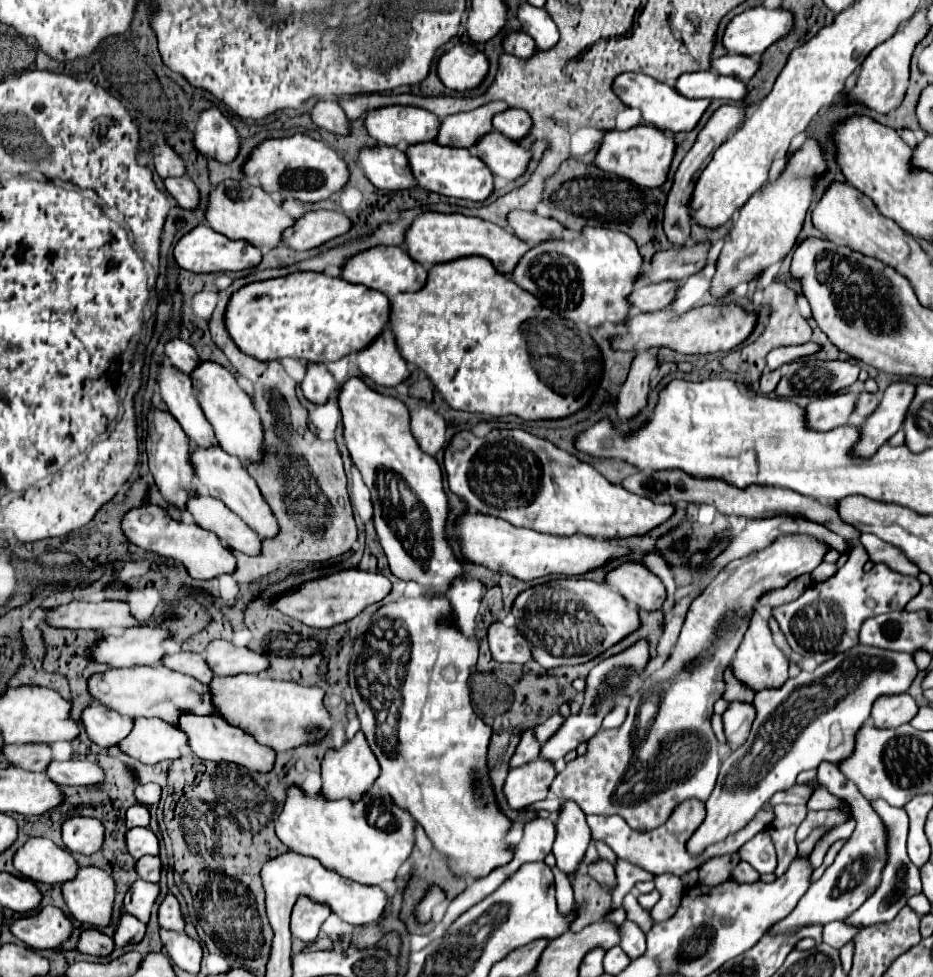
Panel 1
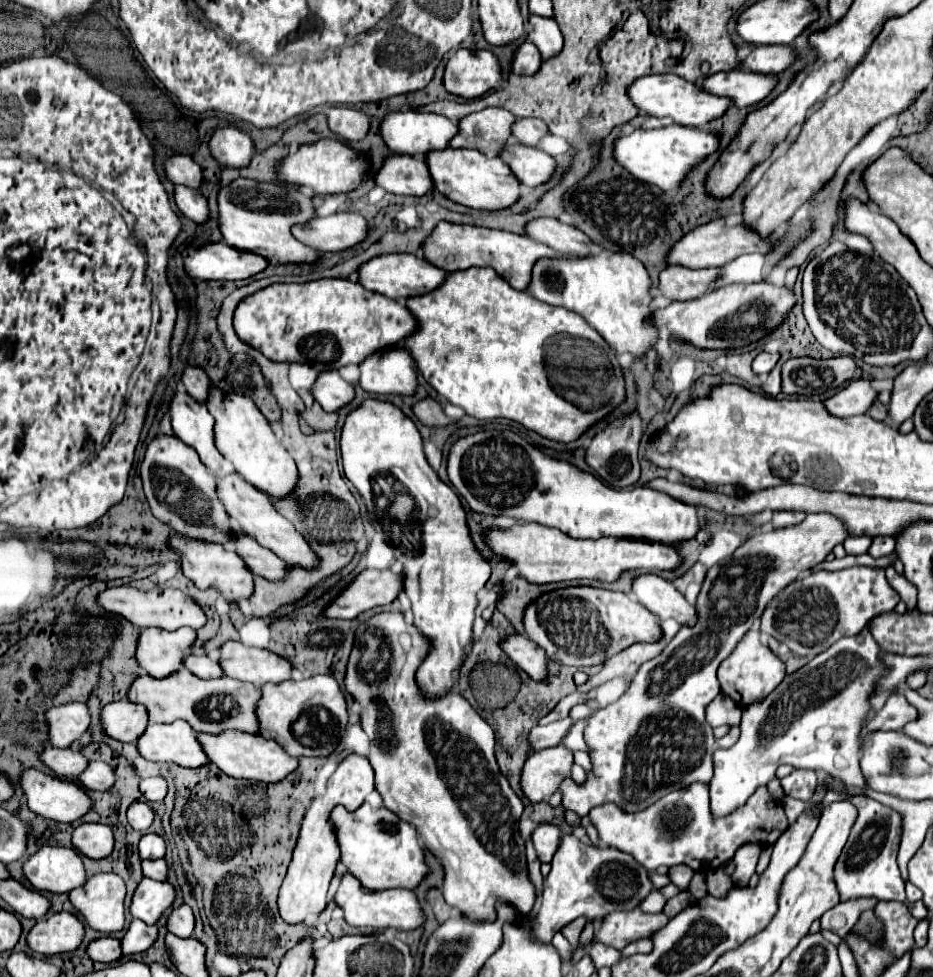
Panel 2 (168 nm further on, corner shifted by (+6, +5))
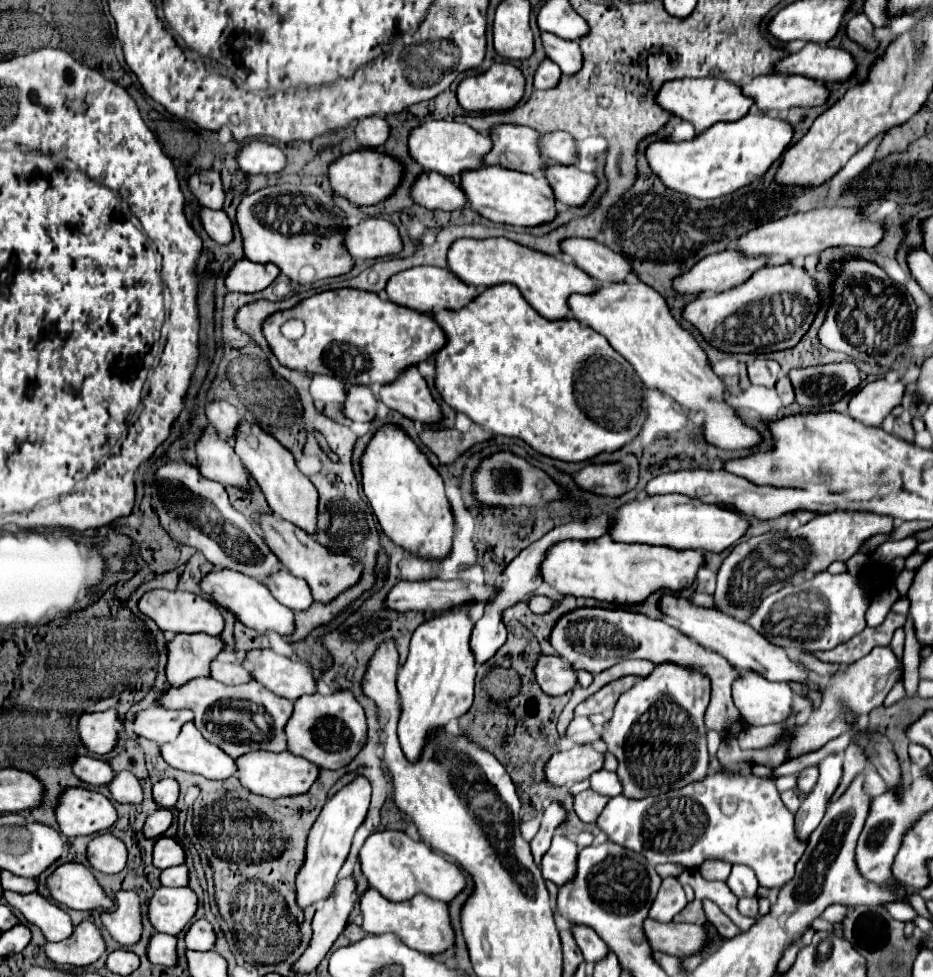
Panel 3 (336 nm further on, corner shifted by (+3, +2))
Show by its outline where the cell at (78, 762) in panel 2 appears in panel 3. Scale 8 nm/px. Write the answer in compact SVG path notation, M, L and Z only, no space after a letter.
M80 756L72 764L74 774L92 786L108 786L114 780L114 770L106 758L98 756Z

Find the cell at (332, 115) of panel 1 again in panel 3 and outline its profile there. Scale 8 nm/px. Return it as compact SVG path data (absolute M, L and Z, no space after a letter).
M370 116L370 118L364 118L358 122L354 134L362 142L362 146L378 148L388 140L390 124L380 116Z

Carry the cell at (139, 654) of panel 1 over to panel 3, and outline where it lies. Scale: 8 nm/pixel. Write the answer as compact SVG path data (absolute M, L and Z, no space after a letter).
M178 634L168 642L166 678L178 688L188 680L210 676L210 662L224 650L226 642L208 634Z

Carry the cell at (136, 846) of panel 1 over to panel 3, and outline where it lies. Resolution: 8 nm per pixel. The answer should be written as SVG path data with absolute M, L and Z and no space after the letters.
M160 836L156 840L156 846L154 846L154 860L152 862L160 870L184 864L184 848L182 848L182 844L178 840L174 840L174 838Z

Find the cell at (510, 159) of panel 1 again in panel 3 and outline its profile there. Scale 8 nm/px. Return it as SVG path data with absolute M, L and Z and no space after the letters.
M548 166L544 174L552 184L556 200L566 206L584 206L598 184L594 174L586 174L576 166Z

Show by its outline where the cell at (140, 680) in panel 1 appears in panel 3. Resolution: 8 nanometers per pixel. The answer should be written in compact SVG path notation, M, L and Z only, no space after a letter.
M214 678L190 680L180 688L170 688L162 696L160 706L168 710L192 710L196 714L196 728L202 736L232 758L240 758L254 750L284 752L288 748L284 728L292 716L294 704L276 696L256 680L242 686L226 686Z

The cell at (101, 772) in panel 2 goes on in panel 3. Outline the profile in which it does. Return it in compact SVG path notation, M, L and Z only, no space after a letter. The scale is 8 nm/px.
M120 772L108 786L112 798L122 804L142 804L142 784L132 772Z

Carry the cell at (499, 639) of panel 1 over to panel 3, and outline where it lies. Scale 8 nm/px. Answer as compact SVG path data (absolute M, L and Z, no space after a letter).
M540 656L536 664L536 680L548 696L562 696L576 684L574 668L558 656Z

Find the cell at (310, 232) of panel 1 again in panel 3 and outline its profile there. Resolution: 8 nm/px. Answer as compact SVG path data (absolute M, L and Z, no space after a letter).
M368 218L360 226L348 228L346 248L360 260L398 256L402 252L402 238L396 224L382 218Z

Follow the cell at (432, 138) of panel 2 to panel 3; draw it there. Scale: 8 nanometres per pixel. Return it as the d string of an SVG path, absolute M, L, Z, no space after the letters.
M430 120L420 128L414 128L408 140L410 154L418 160L424 170L436 170L450 178L460 178L462 172L478 170L484 166L484 156L492 150L492 138L480 134L468 124L458 124L454 120Z

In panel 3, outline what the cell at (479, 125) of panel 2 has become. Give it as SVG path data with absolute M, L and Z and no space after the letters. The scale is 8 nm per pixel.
M496 126L492 128L492 140L494 148L484 158L486 164L526 174L538 174L548 166L548 160L540 152L540 134L528 126Z

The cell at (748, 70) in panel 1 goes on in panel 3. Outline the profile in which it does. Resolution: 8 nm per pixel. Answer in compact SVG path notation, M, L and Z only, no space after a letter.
M808 42L802 50L786 56L776 66L780 74L804 74L818 82L846 82L856 74L856 62L842 48Z

